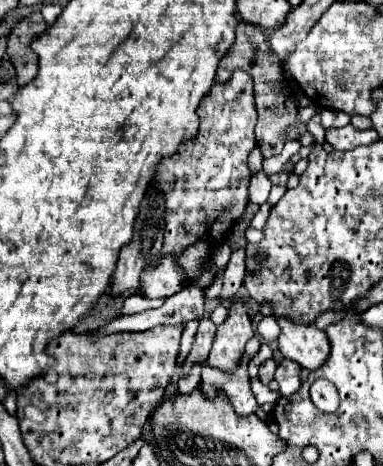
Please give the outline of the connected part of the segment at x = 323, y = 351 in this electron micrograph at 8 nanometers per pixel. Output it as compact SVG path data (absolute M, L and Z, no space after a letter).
M278 317L281 334L277 338L281 356L301 364L301 368L317 370L329 356L329 338L315 326L299 326L291 320Z

